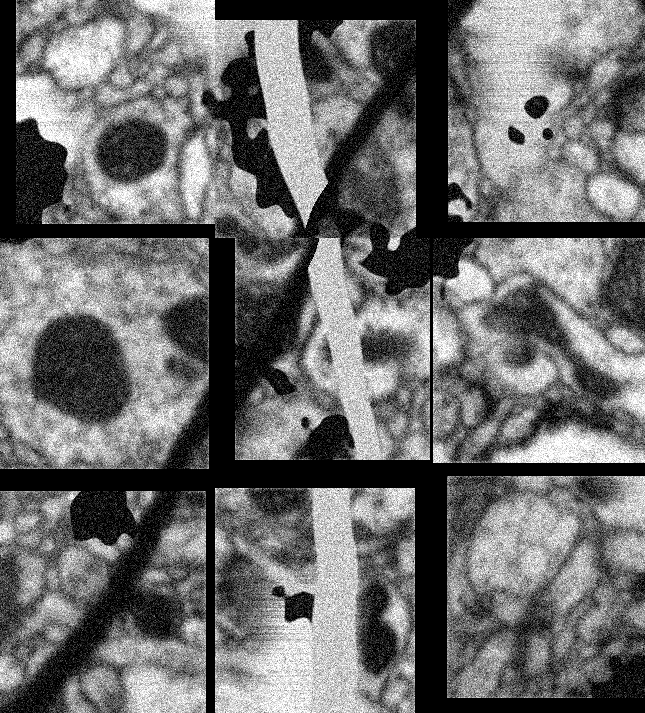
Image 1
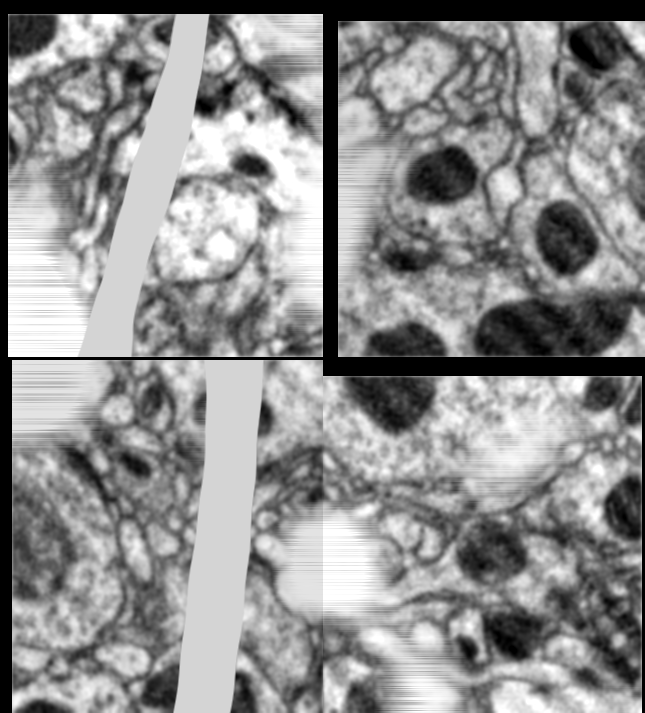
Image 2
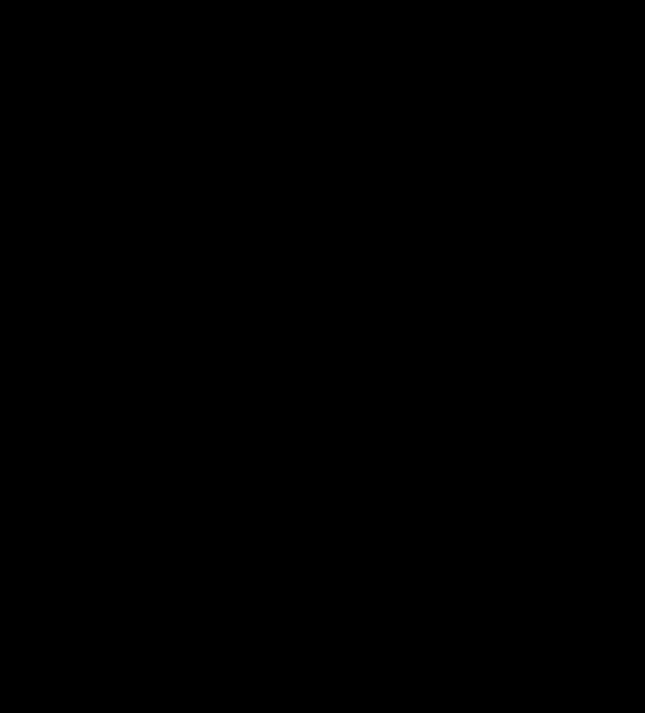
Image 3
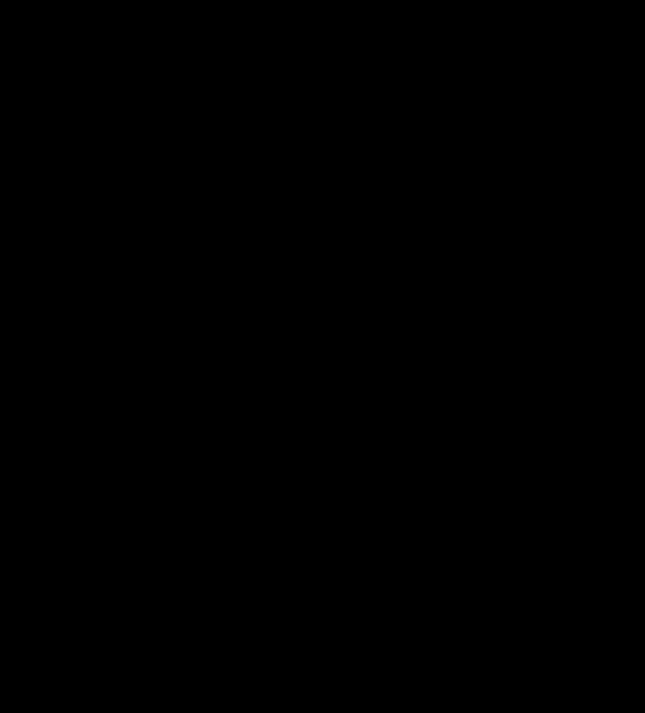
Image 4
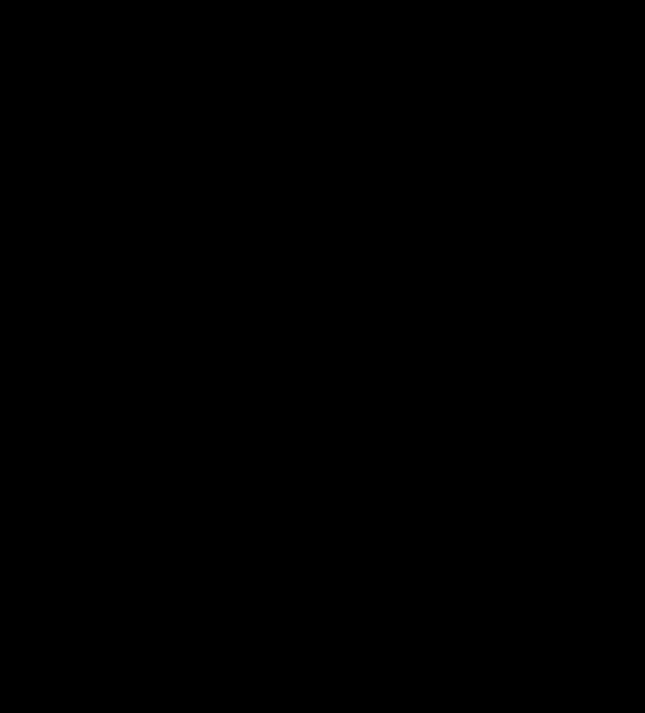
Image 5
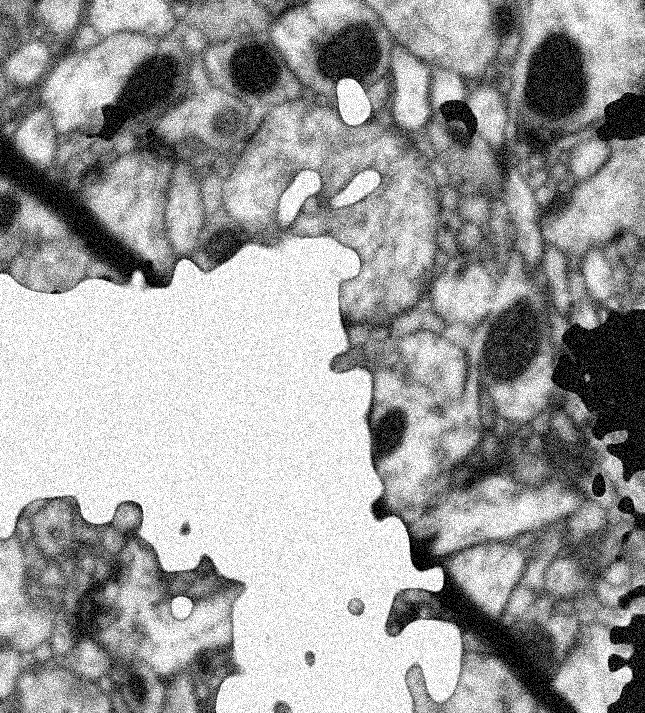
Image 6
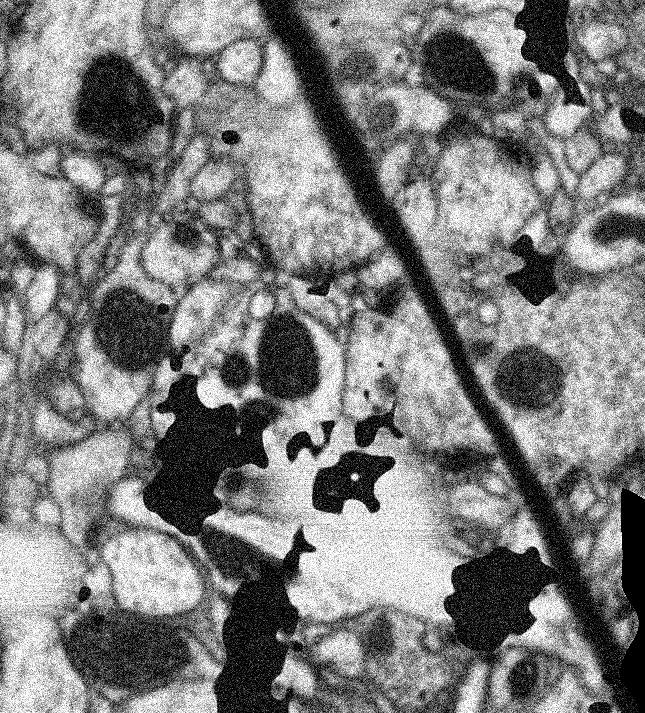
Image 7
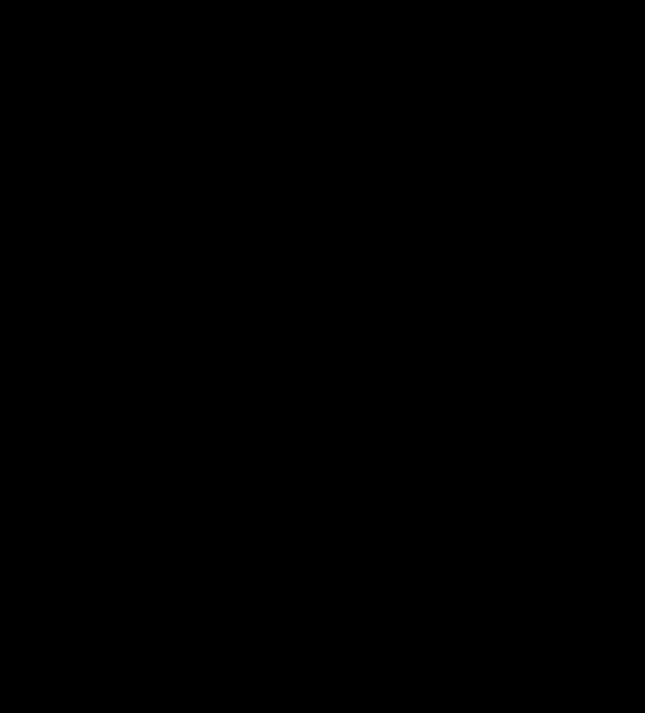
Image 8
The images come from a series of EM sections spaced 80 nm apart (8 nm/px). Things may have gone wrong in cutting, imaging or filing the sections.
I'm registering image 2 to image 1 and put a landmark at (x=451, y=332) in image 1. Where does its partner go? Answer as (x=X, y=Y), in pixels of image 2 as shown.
(x=115, y=712)

